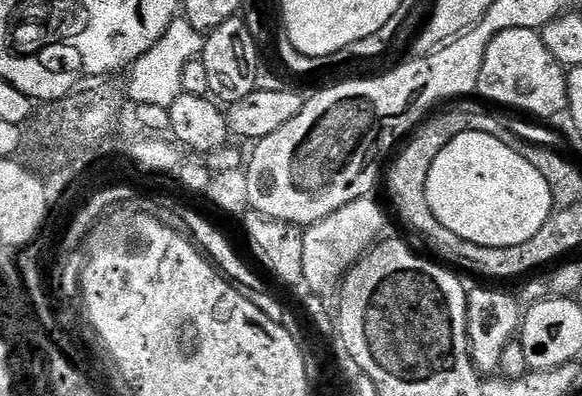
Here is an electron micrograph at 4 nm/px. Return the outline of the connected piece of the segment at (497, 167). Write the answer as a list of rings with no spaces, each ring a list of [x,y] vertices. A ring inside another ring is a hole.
[[[482,132],[459,134],[439,150],[439,158],[427,174],[427,202],[451,234],[459,234],[475,246],[496,248],[531,242],[555,207],[547,178],[523,154]]]

